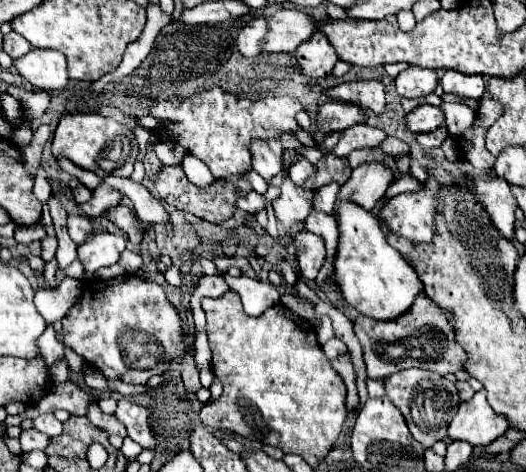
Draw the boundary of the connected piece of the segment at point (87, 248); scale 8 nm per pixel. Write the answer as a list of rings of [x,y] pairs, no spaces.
[[[100,232],[90,236],[84,244],[78,246],[78,260],[86,272],[96,272],[102,266],[112,266],[118,262],[120,254],[126,248],[126,238],[120,234]]]

